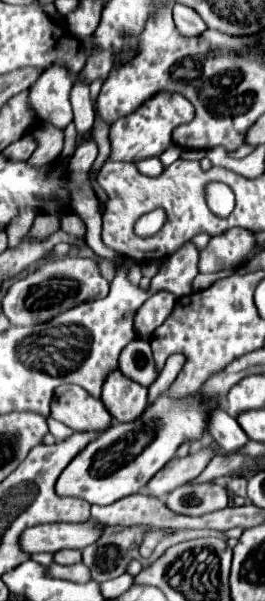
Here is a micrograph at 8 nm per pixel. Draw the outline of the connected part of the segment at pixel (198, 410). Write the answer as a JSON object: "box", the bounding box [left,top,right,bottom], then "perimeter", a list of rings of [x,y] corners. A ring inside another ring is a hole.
{"box":[56,392,218,504],"perimeter":[[[168,392],[160,394],[160,398],[144,410],[140,416],[142,420],[114,424],[80,450],[62,470],[56,482],[56,492],[60,496],[84,498],[90,504],[110,504],[140,492],[148,480],[176,456],[180,444],[200,440],[204,432],[208,432],[208,418],[214,408],[218,408],[218,404],[202,392],[184,398],[170,398]]]}

